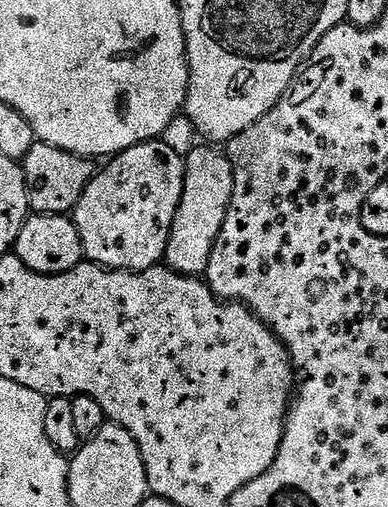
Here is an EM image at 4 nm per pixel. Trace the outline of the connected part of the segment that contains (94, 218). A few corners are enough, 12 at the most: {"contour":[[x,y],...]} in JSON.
{"contour":[[158,139],[96,170],[71,210],[84,260],[165,261],[184,156]]}

